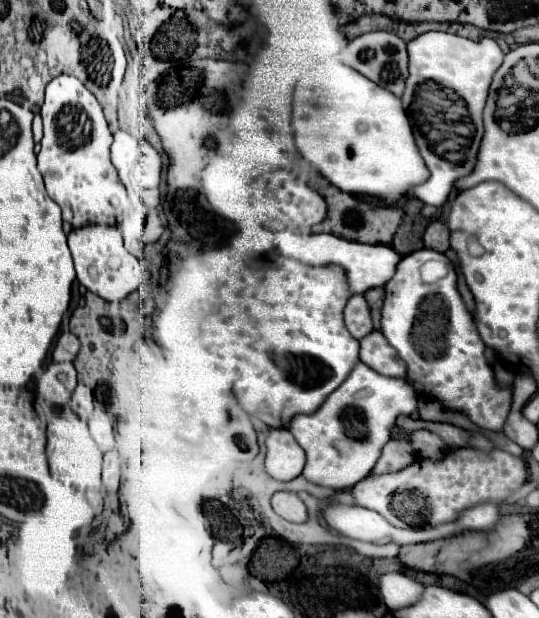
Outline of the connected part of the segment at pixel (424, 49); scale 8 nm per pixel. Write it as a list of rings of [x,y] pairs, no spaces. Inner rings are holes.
[[[425,32],[407,44],[409,78],[403,94],[403,108],[411,120],[415,142],[431,172],[427,184],[413,188],[413,194],[431,206],[443,206],[457,178],[471,174],[477,148],[483,136],[481,112],[493,74],[503,62],[499,44],[491,38],[473,42],[457,34]]]

